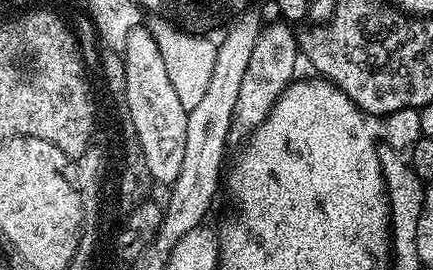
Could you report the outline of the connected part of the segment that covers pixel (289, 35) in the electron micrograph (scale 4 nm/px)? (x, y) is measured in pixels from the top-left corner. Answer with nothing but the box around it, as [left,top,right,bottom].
[230,22,300,145]

